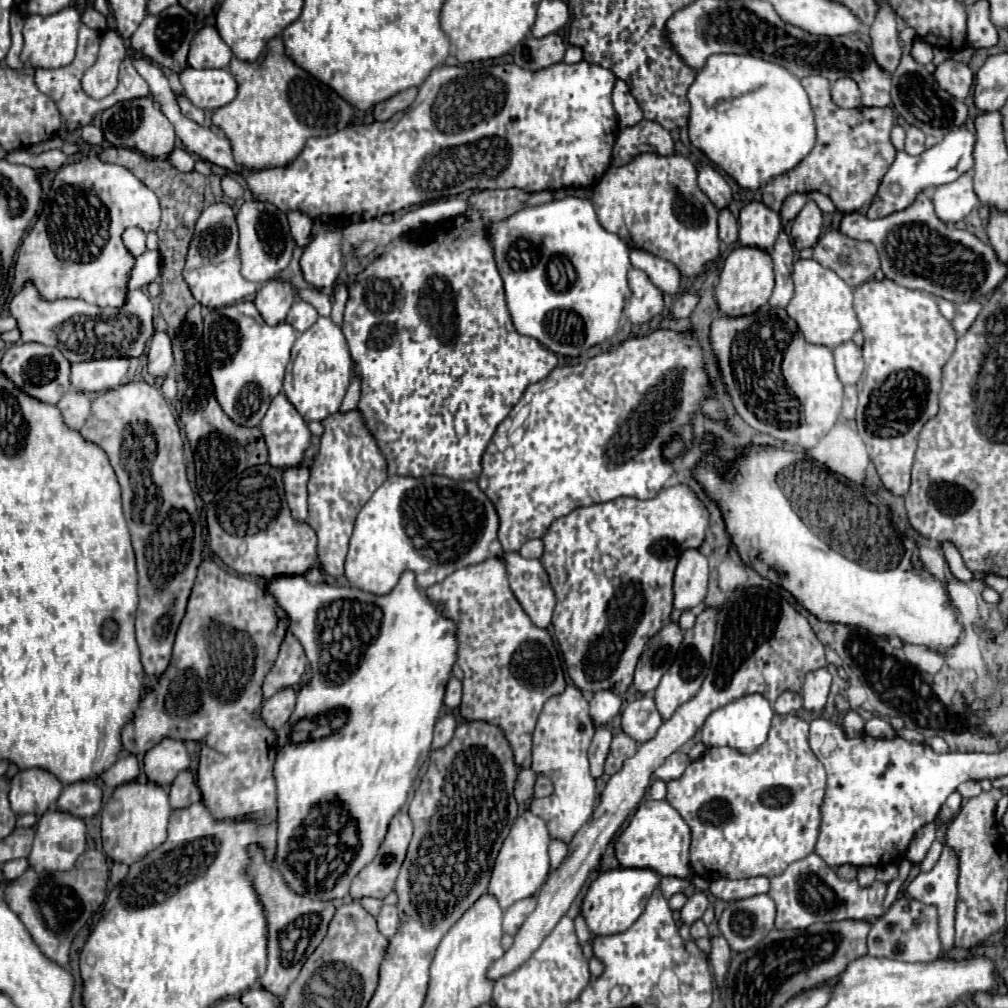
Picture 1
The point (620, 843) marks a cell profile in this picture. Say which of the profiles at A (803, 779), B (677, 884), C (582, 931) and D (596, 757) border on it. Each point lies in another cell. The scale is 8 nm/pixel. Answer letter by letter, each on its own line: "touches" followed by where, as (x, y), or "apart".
A: touches (689, 831)
B: touches (676, 876)
C: apart
D: apart

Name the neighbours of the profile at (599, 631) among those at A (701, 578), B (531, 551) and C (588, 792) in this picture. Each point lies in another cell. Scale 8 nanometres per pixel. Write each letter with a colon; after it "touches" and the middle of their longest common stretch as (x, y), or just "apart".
A: touches (674, 573)
B: touches (543, 548)
C: touches (578, 688)

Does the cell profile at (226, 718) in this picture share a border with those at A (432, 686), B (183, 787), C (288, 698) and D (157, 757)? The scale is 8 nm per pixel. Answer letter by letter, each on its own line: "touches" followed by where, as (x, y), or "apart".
A: touches (273, 775)
B: touches (198, 787)
C: touches (262, 719)
D: touches (160, 741)

